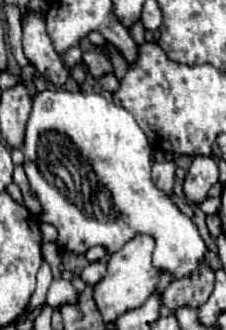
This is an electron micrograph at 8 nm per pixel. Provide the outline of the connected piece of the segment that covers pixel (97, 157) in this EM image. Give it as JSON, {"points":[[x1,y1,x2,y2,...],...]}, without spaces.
{"points":[[44,89,40,91,34,99,32,99,32,113,30,113,30,119,28,119,28,125,26,125,26,139,24,139,24,147,22,147,22,153,24,153,24,171,26,171,26,177,30,181,30,191,32,195,40,201,42,205,42,221,44,223,50,223,58,229,58,247,60,249,66,249,66,251,74,251,74,253,86,253,90,247,94,245,102,245,108,249,108,253,114,253,118,251,124,243,128,243,136,233,146,233,146,235,152,235,156,239,156,251,154,251,154,267,160,269,160,271,168,271,172,273,176,279,184,277,184,275,190,275,192,271,196,271,196,267,204,261,204,253,206,253,206,245,196,229,196,225,190,221,190,217,186,217,172,201,166,193,162,193,160,189,156,189,156,185,152,183,150,179,150,167,152,167,152,159,150,159,150,145,146,141,146,135,144,131,138,127,136,119,132,117,132,113,128,113,124,107,120,105,114,105,112,101,106,101,102,95,98,93,82,93,82,91,76,91,76,93,70,93,66,89]]}

